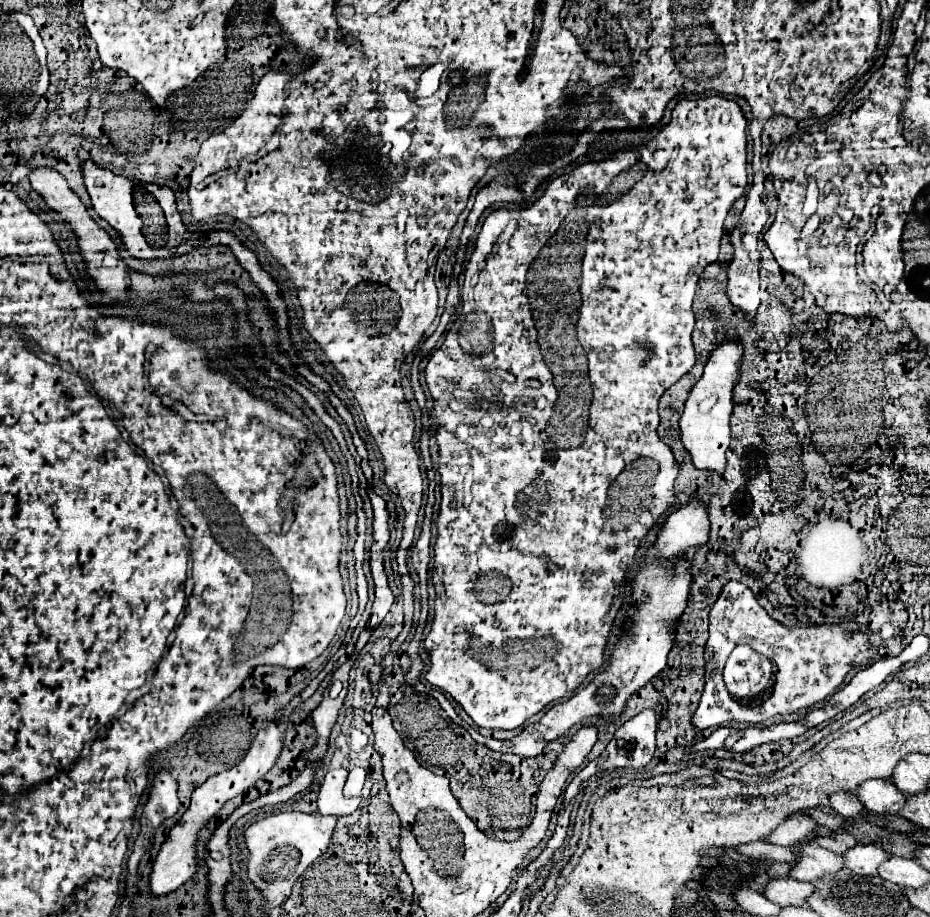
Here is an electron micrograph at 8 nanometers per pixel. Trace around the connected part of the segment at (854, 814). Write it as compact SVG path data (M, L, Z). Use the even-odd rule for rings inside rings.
M837 792L829 798L829 806L845 818L859 818L863 812L863 806L859 804L857 796L851 792Z

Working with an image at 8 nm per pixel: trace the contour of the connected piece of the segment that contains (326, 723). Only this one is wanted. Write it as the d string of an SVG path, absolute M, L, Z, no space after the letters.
M327 688L323 694L321 704L317 706L317 710L313 710L309 716L313 718L313 728L317 730L317 736L315 736L315 746L311 748L309 752L309 764L313 764L315 760L319 760L325 750L327 750L327 742L329 742L329 734L331 734L331 728L337 720L337 714L339 714L339 708L343 706L343 696L338 696L335 700L331 700L328 694L329 688Z

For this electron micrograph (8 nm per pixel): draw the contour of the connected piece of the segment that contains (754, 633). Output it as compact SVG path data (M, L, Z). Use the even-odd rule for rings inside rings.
M729 582L721 592L721 600L713 604L713 610L709 614L709 640L705 648L707 680L699 708L693 716L693 726L695 730L707 730L731 720L761 724L775 716L785 716L811 708L815 702L821 702L829 694L833 694L851 668L865 666L877 654L879 644L881 636L877 632L869 632L867 628L861 628L853 622L785 628L759 606L755 594L747 586L743 586L741 582ZM739 644L755 646L757 652L767 654L769 660L779 668L779 672L775 674L771 696L760 706L744 706L735 702L725 690L723 680L711 680L711 676L721 676L721 668L725 666L731 648Z

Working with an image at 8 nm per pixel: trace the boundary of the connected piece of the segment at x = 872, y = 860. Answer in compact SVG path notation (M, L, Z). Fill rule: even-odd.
M855 844L843 854L845 868L853 870L855 874L875 874L877 864L881 864L881 860L887 860L887 858L889 858L889 852L881 852L881 848L873 844Z

